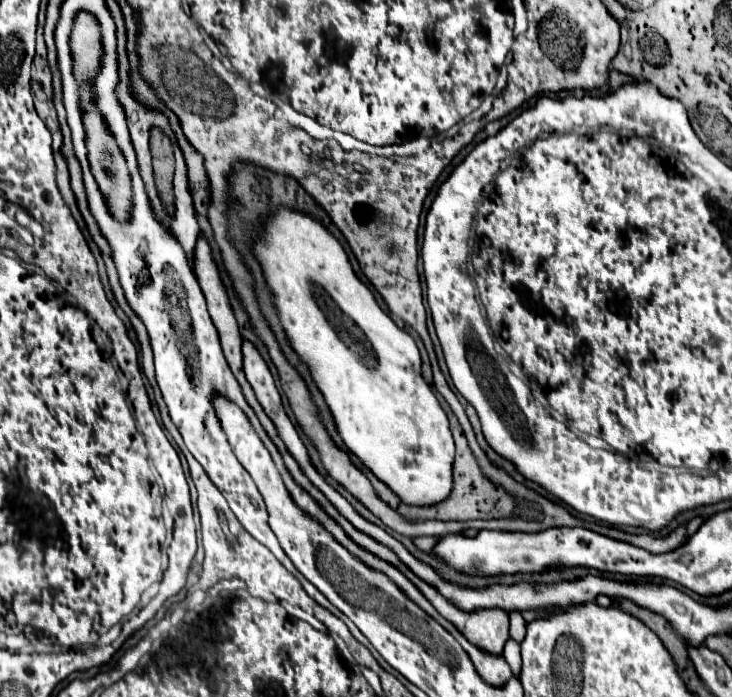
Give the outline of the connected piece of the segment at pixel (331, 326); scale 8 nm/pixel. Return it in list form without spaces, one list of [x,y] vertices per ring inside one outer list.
[[[276,209],[274,215],[270,217],[268,225],[266,225],[266,233],[262,237],[262,241],[254,247],[260,263],[262,263],[262,269],[264,269],[264,275],[266,275],[266,283],[268,287],[272,289],[274,293],[274,303],[278,307],[278,313],[280,313],[280,321],[282,321],[282,327],[290,339],[290,345],[294,347],[294,351],[310,365],[310,371],[312,371],[312,377],[316,381],[316,385],[320,387],[320,391],[324,393],[324,399],[334,415],[334,421],[336,421],[336,427],[346,443],[346,447],[358,455],[362,459],[362,463],[378,477],[382,479],[404,503],[408,505],[434,505],[434,503],[440,503],[448,491],[452,491],[452,461],[454,461],[454,439],[452,439],[452,433],[448,429],[448,417],[444,413],[444,409],[440,407],[438,399],[434,397],[430,385],[422,379],[422,373],[420,373],[420,353],[418,353],[418,347],[414,343],[414,339],[404,333],[402,329],[396,327],[396,323],[378,307],[372,291],[356,277],[356,273],[352,271],[352,265],[348,261],[348,255],[344,253],[342,245],[310,215],[304,215],[304,213],[294,213],[290,209]]]

